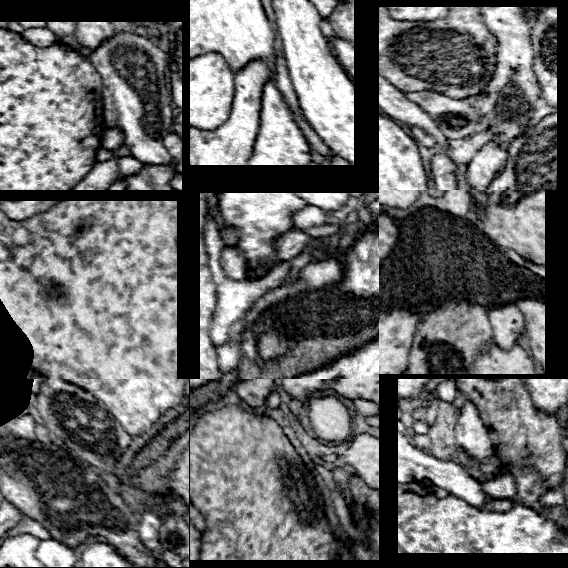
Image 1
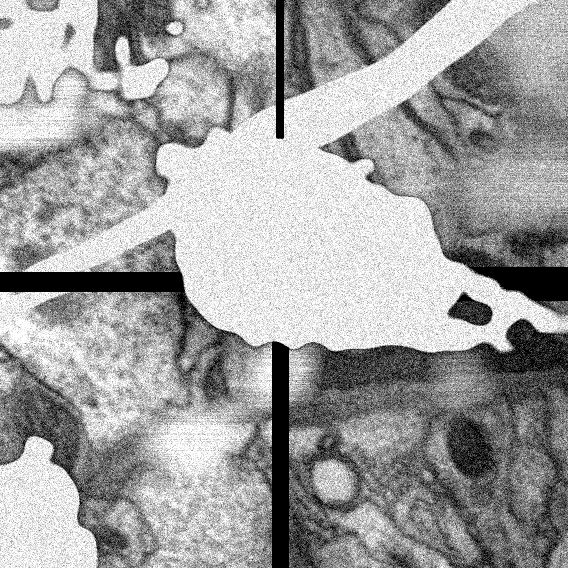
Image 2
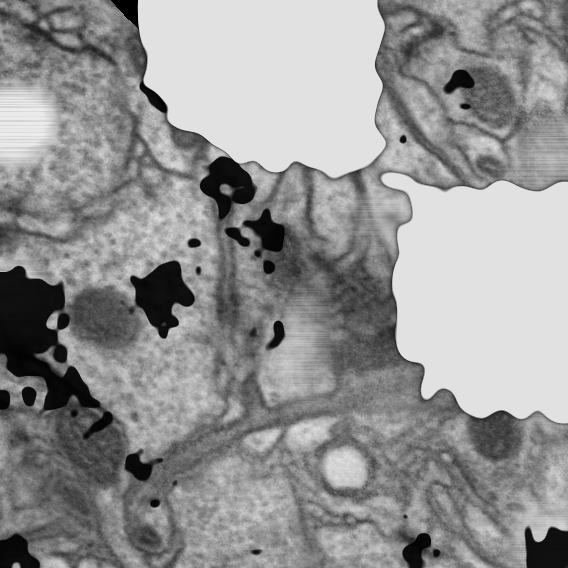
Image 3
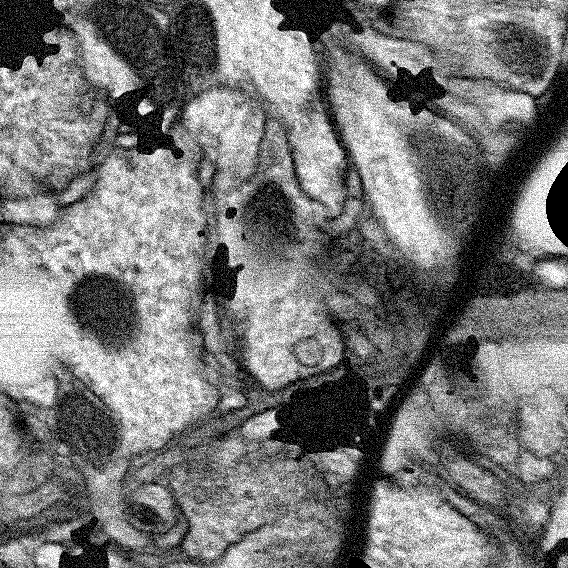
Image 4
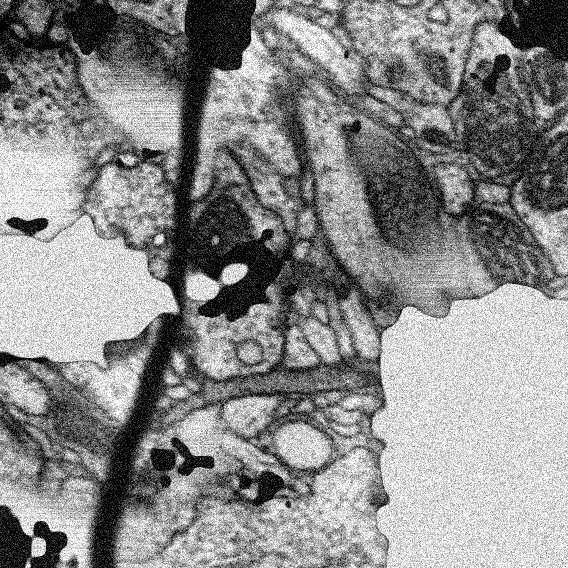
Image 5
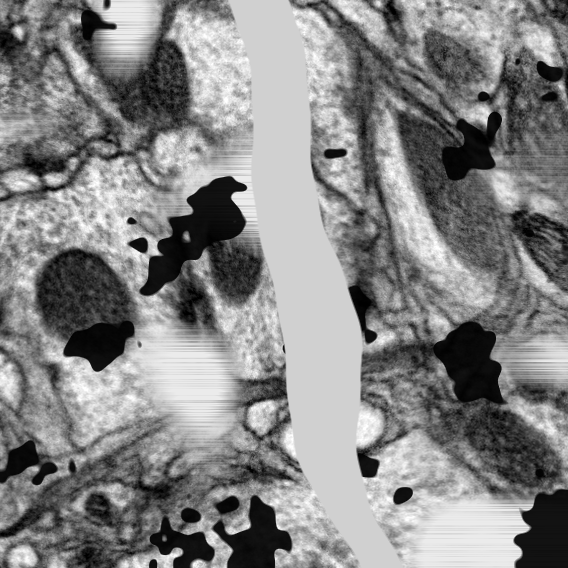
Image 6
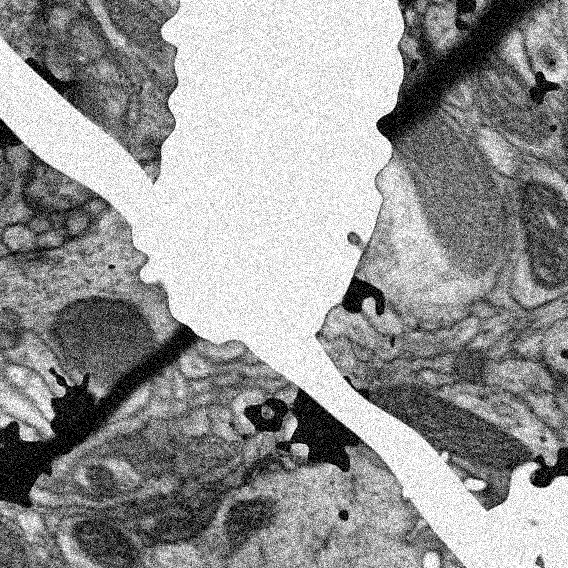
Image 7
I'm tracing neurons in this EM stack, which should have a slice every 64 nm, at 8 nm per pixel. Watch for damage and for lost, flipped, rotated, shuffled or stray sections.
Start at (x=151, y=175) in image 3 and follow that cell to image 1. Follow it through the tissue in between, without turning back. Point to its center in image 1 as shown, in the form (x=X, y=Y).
(x=128, y=166)

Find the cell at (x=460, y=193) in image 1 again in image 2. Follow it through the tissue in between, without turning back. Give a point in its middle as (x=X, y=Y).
(x=492, y=247)

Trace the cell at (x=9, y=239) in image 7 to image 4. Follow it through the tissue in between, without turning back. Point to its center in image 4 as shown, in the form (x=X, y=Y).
(x=43, y=210)

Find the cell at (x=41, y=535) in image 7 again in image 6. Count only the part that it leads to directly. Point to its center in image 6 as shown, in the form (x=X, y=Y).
(x=22, y=557)

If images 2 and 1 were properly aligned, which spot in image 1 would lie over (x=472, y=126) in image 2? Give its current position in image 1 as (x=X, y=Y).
(x=439, y=111)

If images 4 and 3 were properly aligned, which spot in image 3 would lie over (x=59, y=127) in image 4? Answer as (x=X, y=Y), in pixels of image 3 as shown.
(x=86, y=148)

